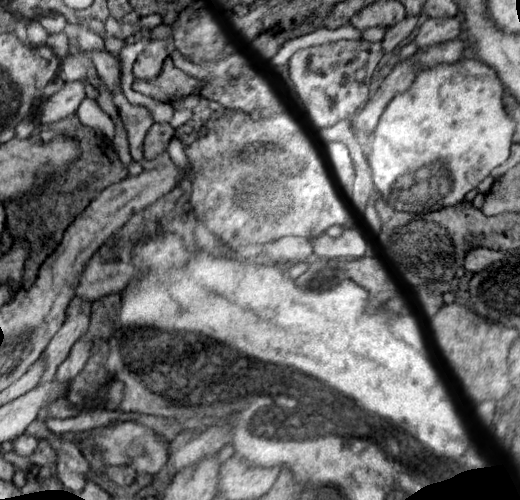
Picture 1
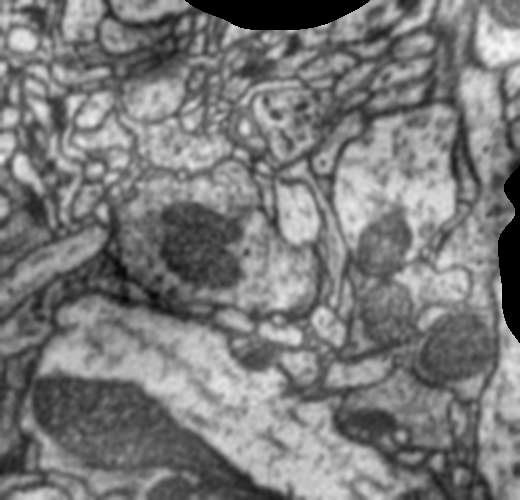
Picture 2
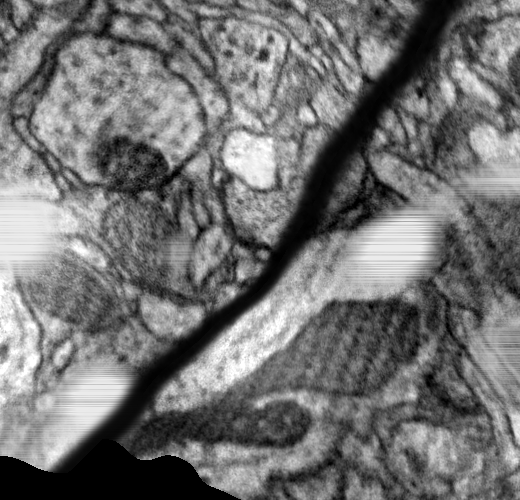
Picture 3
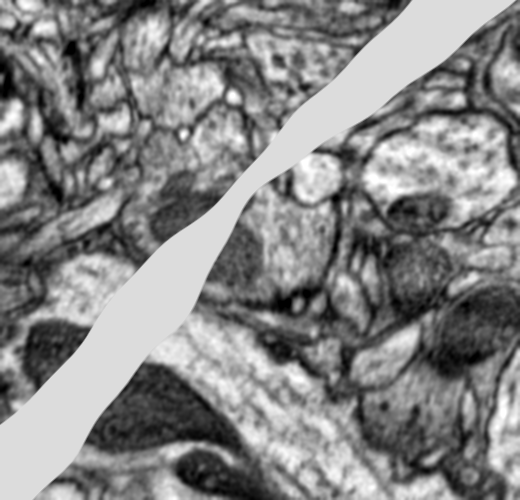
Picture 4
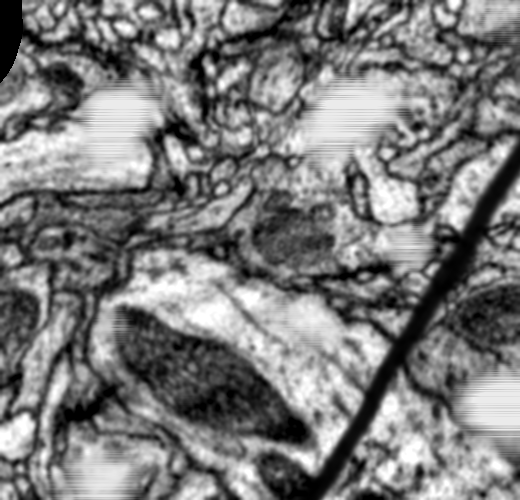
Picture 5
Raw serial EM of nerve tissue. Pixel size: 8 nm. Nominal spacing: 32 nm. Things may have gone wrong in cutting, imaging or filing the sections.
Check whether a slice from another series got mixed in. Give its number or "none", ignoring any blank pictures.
none

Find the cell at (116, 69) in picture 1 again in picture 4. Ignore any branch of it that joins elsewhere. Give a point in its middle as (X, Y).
(33, 50)

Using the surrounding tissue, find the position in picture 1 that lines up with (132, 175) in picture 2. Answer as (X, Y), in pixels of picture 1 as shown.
(200, 116)

